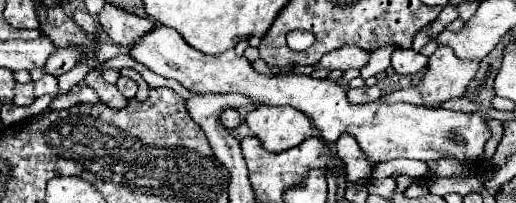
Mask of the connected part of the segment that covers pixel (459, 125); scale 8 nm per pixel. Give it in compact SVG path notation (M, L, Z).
M165 26L145 34L145 38L141 38L129 54L151 72L177 80L191 92L243 94L253 104L293 106L313 122L313 126L319 130L319 138L327 144L335 144L345 132L351 134L371 164L387 162L393 158L413 158L423 162L437 158L457 158L461 162L475 164L483 156L483 144L491 138L491 132L479 114L463 114L445 108L427 110L423 106L403 102L351 104L347 100L345 88L333 80L315 80L311 76L291 72L283 72L279 76L259 74L245 56L239 56L237 60L235 50L227 50L217 56L205 56L203 52L191 48L173 28Z

